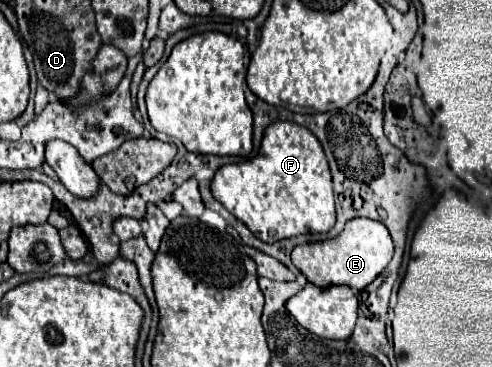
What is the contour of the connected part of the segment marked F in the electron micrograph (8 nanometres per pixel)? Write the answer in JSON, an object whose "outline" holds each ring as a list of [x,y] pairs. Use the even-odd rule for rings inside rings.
{"outline":[[[290,121],[266,127],[254,159],[222,165],[212,179],[212,195],[266,243],[300,233],[326,233],[336,221],[332,177],[322,145],[312,131]]]}

